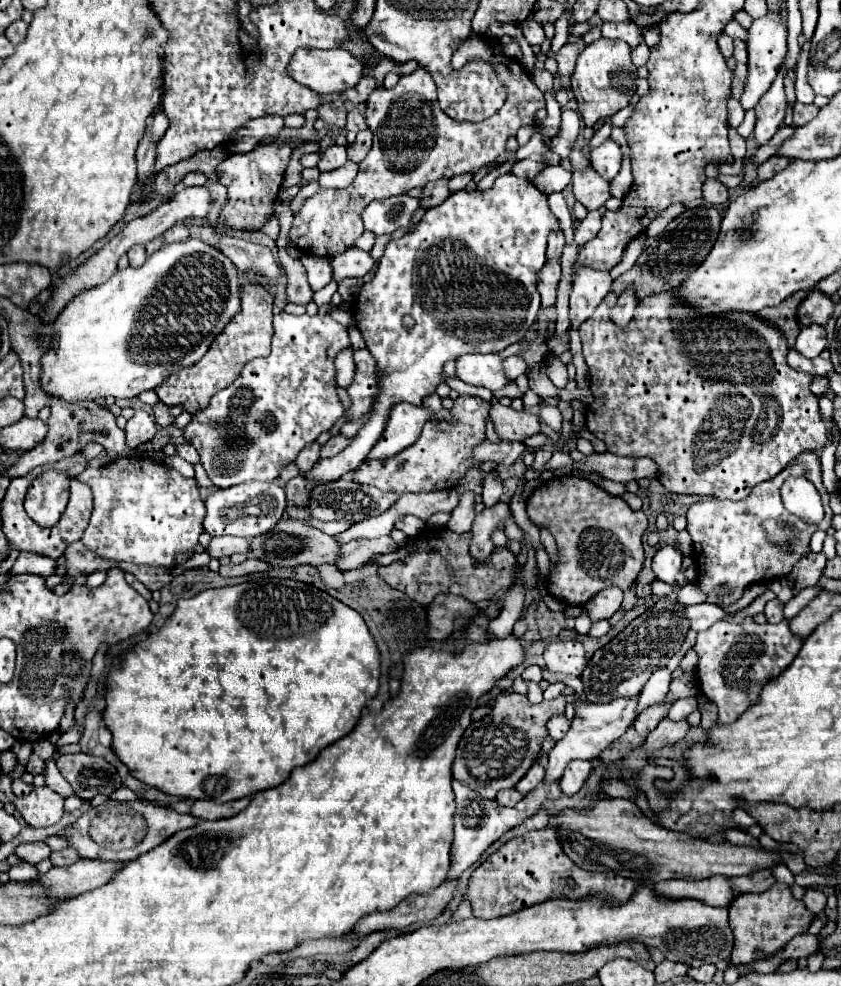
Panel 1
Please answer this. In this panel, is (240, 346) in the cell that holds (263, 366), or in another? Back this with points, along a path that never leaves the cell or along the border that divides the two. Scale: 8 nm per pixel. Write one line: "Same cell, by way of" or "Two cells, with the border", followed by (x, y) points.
Two cells, with the border (213, 395), (233, 383), (249, 361), (257, 357), (267, 356), (270, 353), (274, 335), (274, 316)

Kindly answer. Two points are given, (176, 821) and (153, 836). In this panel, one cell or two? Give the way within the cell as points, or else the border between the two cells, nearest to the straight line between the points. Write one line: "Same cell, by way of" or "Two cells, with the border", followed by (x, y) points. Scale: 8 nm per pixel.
Same cell, by way of (160, 822)

